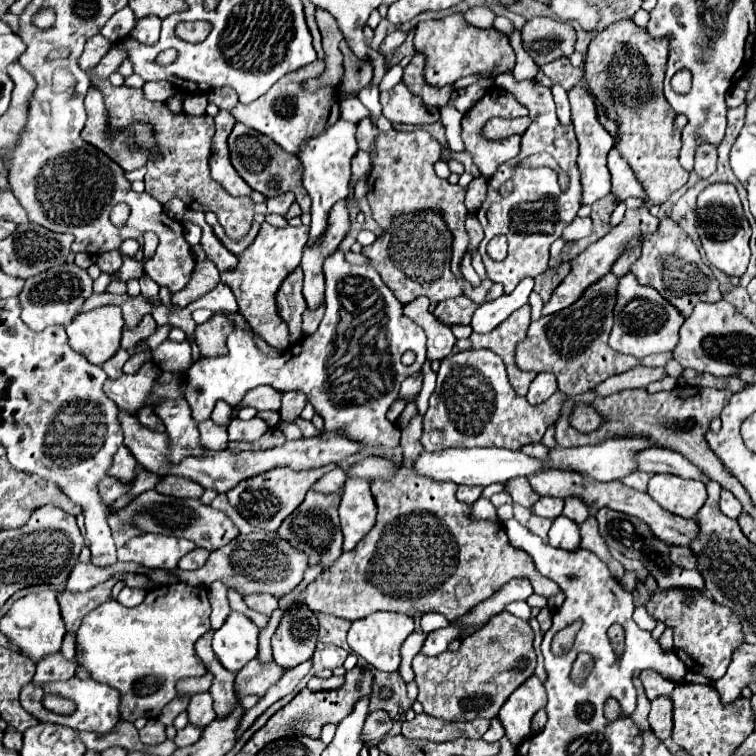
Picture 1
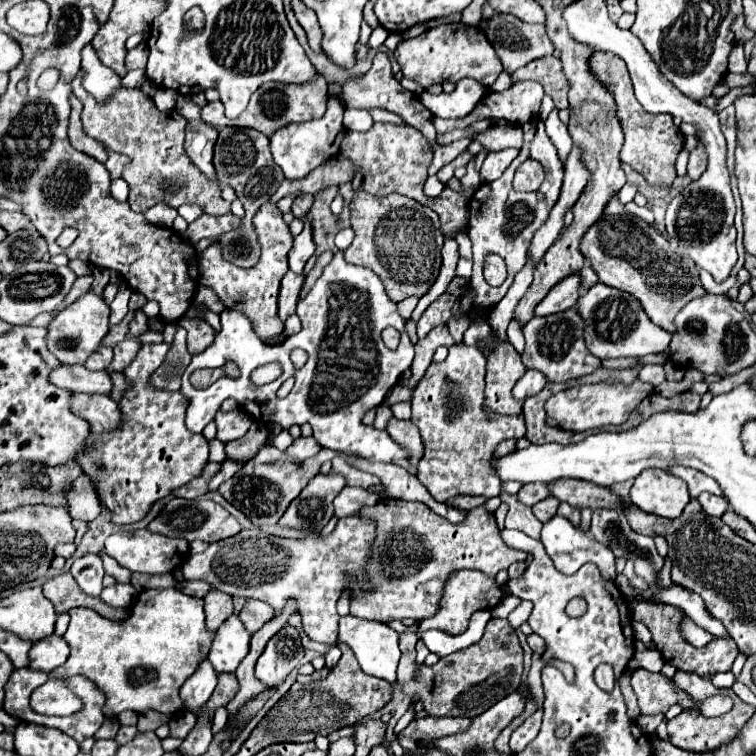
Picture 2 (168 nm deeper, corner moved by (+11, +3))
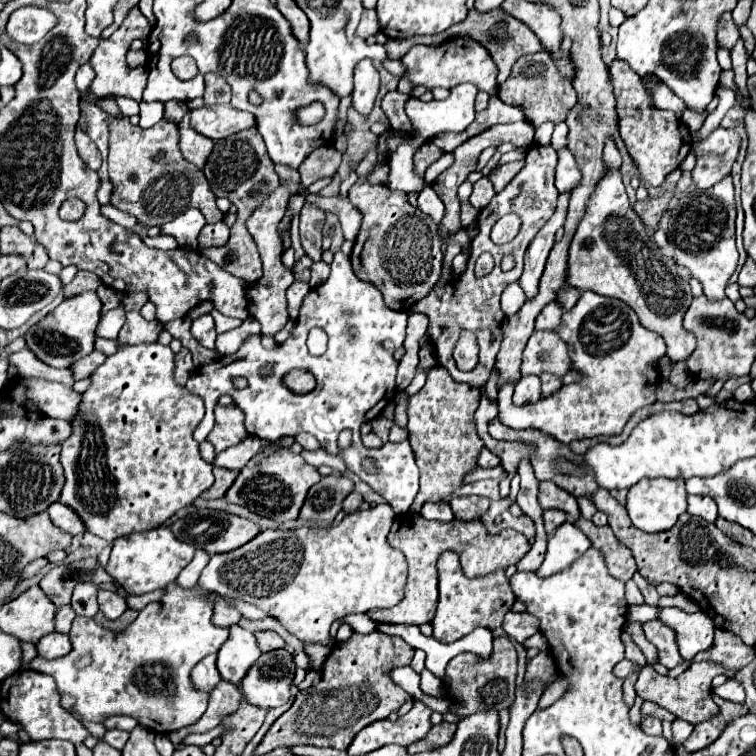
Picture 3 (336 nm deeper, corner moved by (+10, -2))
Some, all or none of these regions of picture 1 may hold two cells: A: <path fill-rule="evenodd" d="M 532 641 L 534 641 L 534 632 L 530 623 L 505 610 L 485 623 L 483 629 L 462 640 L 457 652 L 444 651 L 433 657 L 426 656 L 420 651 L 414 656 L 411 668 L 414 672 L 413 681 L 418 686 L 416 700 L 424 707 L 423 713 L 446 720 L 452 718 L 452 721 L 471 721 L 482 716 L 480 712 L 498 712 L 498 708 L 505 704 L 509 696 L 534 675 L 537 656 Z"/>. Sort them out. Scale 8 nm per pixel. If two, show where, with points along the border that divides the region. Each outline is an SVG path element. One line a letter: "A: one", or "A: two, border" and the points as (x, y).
A: one

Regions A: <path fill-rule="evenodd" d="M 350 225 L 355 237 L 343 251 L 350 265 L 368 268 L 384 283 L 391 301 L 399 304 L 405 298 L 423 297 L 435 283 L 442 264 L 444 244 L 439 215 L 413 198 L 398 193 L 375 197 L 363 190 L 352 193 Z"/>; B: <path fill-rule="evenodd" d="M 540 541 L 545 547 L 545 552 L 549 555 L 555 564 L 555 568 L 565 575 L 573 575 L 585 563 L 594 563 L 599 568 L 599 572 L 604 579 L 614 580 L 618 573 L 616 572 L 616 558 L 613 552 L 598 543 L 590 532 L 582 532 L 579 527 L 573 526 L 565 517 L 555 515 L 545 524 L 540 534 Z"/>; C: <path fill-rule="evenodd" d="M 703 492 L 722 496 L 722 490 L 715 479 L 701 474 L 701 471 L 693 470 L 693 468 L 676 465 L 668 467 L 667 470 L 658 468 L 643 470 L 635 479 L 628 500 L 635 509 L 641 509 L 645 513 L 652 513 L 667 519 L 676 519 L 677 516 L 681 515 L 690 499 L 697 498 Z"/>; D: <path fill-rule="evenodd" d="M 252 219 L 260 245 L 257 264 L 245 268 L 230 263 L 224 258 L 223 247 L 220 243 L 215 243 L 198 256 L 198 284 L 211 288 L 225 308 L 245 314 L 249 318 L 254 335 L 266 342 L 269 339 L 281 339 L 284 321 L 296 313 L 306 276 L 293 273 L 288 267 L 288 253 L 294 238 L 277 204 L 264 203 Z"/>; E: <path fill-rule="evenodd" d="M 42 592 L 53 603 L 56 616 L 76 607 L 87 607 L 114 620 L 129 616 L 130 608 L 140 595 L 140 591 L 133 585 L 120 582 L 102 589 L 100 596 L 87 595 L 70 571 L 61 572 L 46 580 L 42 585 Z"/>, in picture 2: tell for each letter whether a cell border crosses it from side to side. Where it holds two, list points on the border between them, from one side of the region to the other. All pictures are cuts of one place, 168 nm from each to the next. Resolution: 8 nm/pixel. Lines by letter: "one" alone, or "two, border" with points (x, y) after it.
A: one
B: one
C: two, border (665, 470), (679, 477), (692, 497)
D: two, border (290, 270), (282, 277), (277, 295), (277, 314), (283, 321)
E: two, border (99, 598), (102, 598), (110, 606), (129, 608)

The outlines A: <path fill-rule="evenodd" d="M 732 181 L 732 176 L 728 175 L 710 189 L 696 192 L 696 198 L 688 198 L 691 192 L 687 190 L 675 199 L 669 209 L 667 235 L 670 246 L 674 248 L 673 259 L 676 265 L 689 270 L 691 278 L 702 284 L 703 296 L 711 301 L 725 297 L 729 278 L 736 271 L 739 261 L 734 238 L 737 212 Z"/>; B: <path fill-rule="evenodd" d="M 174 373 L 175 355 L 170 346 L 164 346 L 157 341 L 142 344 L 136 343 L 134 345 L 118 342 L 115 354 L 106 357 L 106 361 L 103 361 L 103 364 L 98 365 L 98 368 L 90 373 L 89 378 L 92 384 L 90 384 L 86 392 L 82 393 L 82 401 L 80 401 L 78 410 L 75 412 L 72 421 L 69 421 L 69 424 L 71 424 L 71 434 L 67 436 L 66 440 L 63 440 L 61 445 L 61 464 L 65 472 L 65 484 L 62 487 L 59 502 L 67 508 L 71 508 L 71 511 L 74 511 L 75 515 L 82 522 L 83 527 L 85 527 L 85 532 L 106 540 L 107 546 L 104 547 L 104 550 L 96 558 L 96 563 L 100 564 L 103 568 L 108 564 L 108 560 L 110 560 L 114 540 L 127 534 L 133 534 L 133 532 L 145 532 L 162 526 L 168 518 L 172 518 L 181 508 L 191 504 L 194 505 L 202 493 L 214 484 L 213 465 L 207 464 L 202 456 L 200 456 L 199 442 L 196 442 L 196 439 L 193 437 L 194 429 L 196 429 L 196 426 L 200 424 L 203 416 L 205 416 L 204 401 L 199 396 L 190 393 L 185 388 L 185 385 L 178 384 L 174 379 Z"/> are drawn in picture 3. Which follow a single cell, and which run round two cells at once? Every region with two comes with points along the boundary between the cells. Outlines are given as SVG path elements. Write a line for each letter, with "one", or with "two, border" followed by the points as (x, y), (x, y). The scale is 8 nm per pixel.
A: one
B: one

